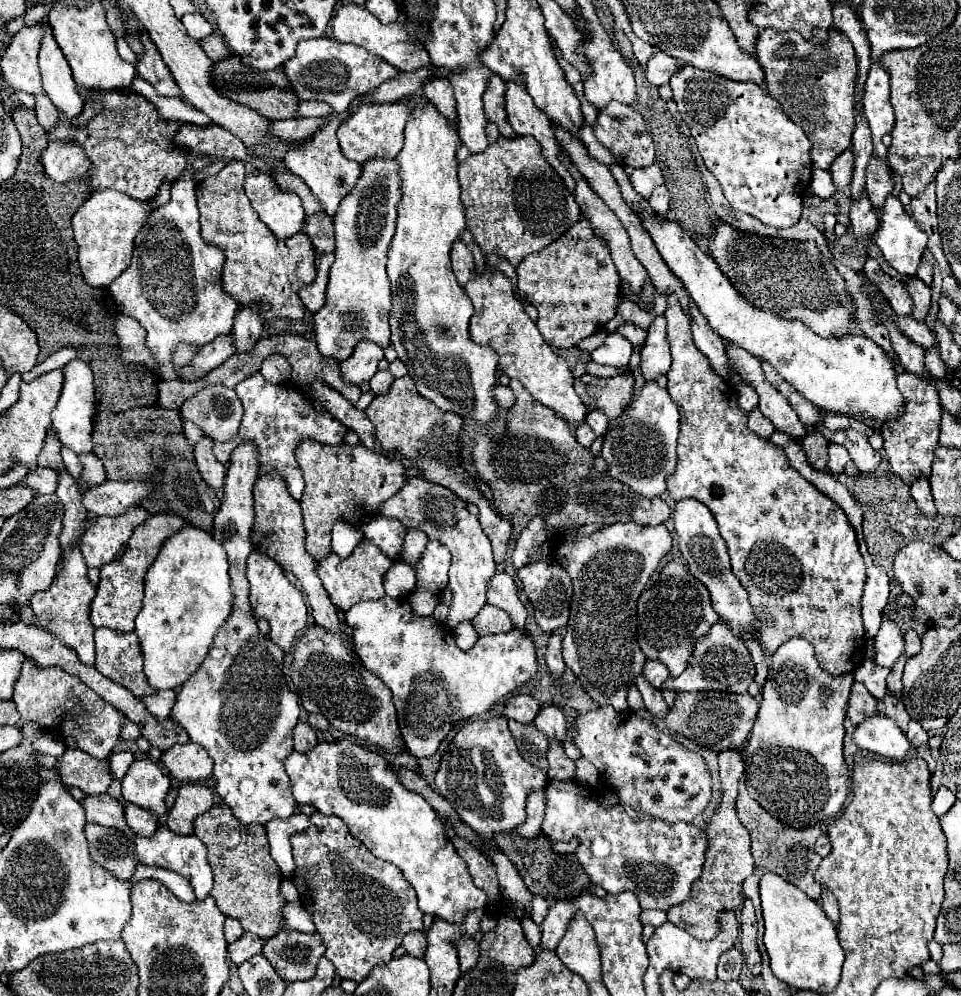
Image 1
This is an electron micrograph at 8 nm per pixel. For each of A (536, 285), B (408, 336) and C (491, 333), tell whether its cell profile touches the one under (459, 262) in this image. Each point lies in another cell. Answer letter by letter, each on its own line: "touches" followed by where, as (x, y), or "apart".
A: apart
B: touches (451, 266)
C: touches (470, 281)

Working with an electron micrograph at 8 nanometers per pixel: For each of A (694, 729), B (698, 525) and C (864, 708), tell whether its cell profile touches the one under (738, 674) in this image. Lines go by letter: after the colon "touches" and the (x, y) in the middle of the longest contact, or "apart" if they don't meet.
A: touches (711, 689)
B: touches (731, 631)
C: apart

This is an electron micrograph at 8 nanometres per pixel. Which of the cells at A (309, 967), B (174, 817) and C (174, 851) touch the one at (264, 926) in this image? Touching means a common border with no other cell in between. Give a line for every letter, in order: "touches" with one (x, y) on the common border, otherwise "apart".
A: touches (274, 935)
B: touches (197, 816)
C: touches (207, 860)

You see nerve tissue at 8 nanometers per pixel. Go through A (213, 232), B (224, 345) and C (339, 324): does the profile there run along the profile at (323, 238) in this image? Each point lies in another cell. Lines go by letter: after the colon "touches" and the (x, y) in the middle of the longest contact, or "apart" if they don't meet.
A: touches (310, 242)
B: apart
C: touches (334, 235)

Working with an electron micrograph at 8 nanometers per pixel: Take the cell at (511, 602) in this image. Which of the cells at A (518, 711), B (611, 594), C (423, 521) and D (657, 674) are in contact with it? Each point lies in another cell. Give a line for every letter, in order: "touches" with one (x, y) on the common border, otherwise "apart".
A: apart
B: apart
C: touches (486, 586)
D: apart

